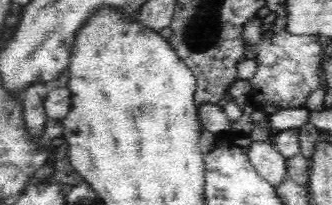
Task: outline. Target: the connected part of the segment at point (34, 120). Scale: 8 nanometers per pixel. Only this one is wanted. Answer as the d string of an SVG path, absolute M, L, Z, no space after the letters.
M43 83L31 84L23 93L22 107L25 114L25 122L29 130L35 130L35 133L43 134L45 123L48 120L46 116L44 100L49 95L51 85Z

